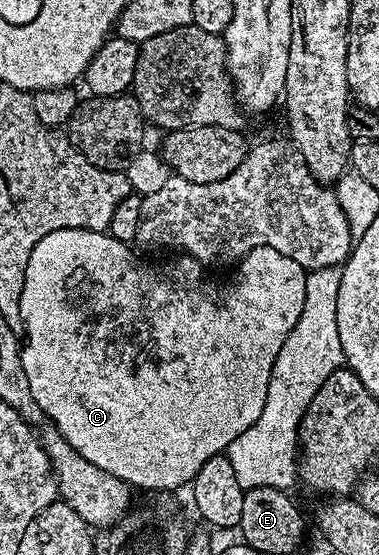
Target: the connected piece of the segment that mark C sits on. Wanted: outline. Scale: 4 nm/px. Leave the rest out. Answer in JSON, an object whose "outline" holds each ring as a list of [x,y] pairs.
{"outline":[[[68,228],[63,232],[42,236],[34,252],[30,252],[32,261],[26,264],[24,287],[20,293],[18,318],[24,321],[21,360],[30,392],[43,417],[65,440],[72,443],[74,449],[79,450],[81,456],[98,468],[120,477],[132,488],[141,486],[144,490],[176,490],[183,482],[191,483],[205,462],[216,455],[223,455],[229,444],[242,436],[242,432],[246,432],[246,428],[250,428],[258,416],[262,416],[262,404],[266,404],[266,388],[270,388],[274,360],[278,360],[278,352],[282,352],[286,336],[290,336],[294,324],[298,324],[298,316],[302,316],[308,274],[298,260],[290,260],[290,256],[282,256],[282,252],[263,246],[254,248],[235,263],[233,270],[236,271],[229,276],[228,283],[216,283],[212,278],[203,278],[205,267],[195,258],[187,256],[181,257],[180,262],[184,274],[172,279],[159,274],[152,266],[136,262],[132,249],[129,243],[112,241],[111,234],[107,232],[81,232],[76,228]]]}

